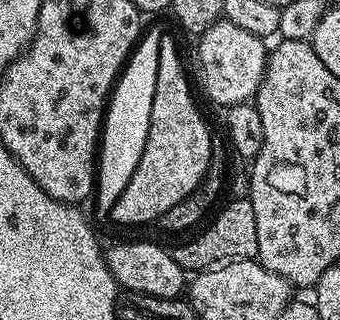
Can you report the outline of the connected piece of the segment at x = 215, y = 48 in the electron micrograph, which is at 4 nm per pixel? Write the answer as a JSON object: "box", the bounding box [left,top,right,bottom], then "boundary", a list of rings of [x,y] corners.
{"box":[197,17,266,109],"boundary":[[[221,17],[199,35],[199,41],[197,59],[201,62],[201,83],[205,86],[206,97],[218,103],[221,109],[250,102],[265,76],[266,40],[255,37],[255,33],[247,33],[247,29],[239,29],[239,25],[231,25],[231,21]]]}

